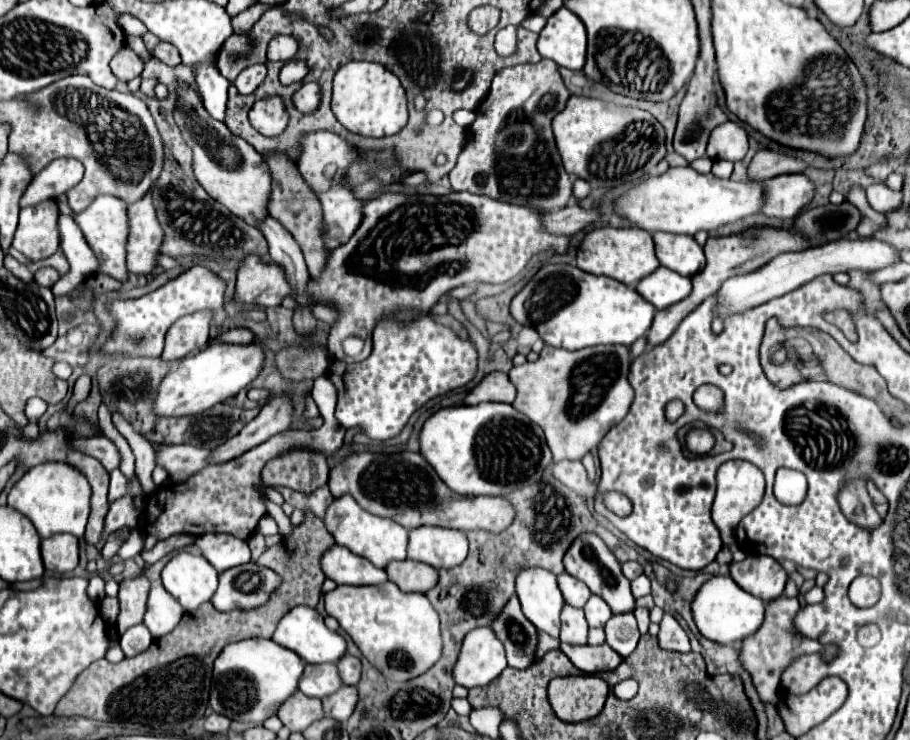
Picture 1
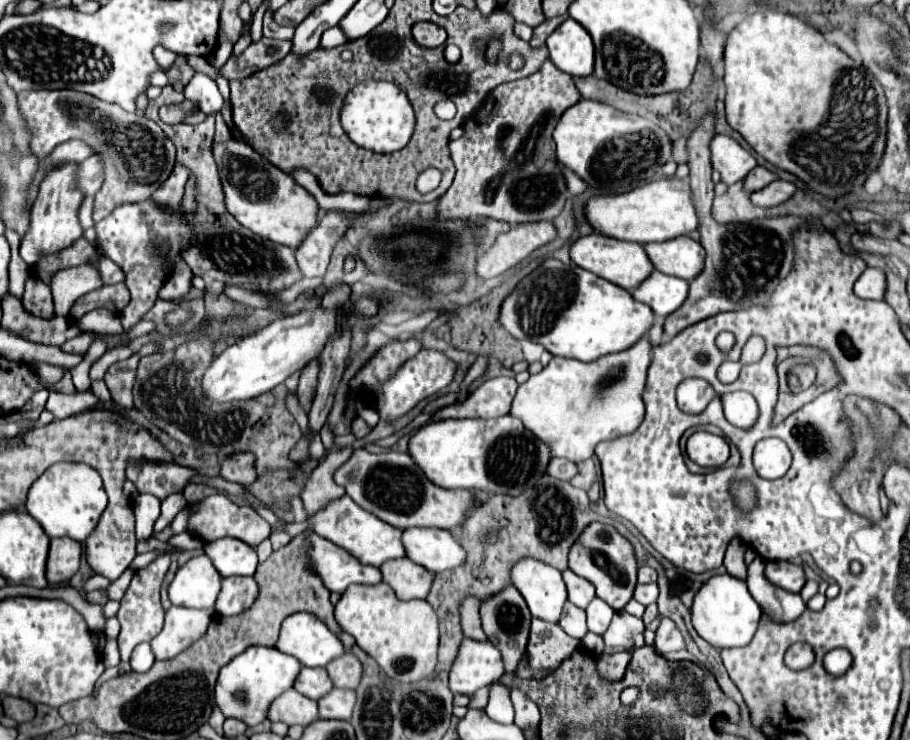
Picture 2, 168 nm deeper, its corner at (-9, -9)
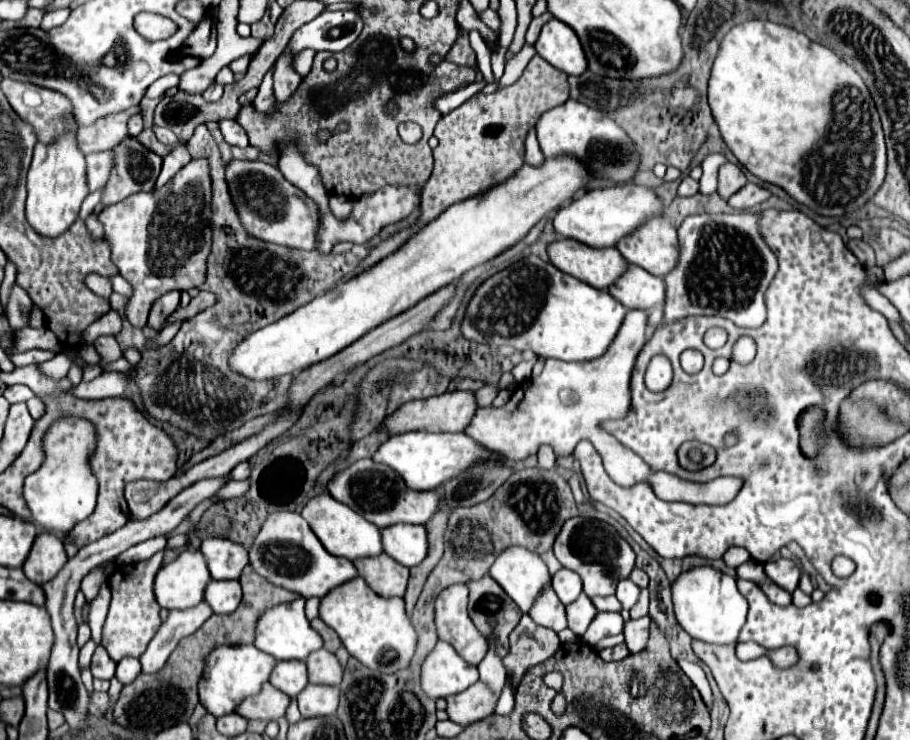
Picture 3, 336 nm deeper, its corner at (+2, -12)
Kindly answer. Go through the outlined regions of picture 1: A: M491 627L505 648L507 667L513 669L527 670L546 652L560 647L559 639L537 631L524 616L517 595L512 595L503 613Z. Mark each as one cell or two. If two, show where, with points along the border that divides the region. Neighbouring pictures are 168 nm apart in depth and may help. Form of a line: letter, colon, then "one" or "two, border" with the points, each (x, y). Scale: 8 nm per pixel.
A: two, border (538, 631), (538, 648), (535, 652), (537, 658)

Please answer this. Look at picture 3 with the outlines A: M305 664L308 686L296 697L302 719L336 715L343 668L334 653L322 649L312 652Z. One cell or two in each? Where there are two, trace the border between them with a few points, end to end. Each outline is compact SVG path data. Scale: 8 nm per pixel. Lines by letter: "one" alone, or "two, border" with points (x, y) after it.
A: two, border (309, 683), (335, 685), (338, 687)

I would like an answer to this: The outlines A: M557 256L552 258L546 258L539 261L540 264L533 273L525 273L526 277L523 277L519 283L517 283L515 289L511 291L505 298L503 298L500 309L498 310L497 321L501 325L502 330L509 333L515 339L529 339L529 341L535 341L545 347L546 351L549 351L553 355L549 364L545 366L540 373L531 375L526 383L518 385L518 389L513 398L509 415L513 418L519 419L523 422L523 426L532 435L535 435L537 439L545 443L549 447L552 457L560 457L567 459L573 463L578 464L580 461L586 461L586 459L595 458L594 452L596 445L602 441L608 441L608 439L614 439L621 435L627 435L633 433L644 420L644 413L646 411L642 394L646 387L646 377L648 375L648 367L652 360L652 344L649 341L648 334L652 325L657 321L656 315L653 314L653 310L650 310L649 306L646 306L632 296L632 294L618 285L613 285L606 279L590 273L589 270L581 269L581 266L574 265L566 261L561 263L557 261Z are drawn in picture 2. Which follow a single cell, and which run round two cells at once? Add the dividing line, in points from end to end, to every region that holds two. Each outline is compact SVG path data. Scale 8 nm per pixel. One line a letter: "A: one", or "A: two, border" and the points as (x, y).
A: two, border (647, 336), (642, 336), (627, 349), (594, 360), (553, 356)

